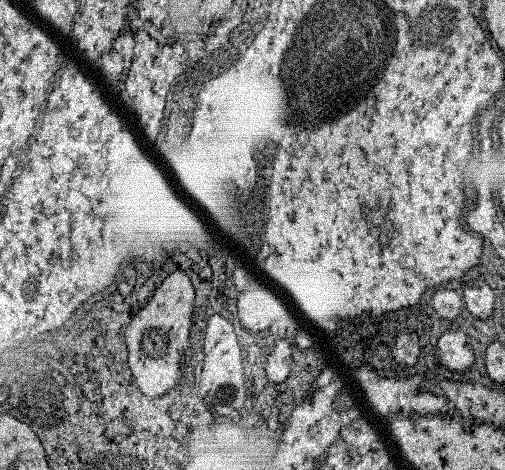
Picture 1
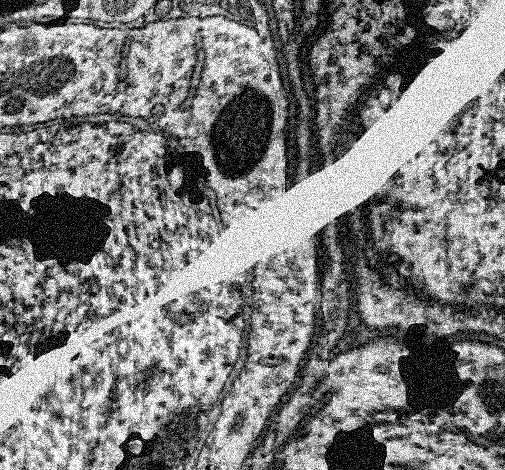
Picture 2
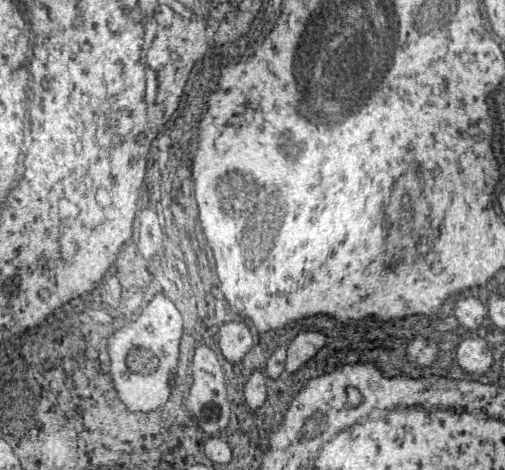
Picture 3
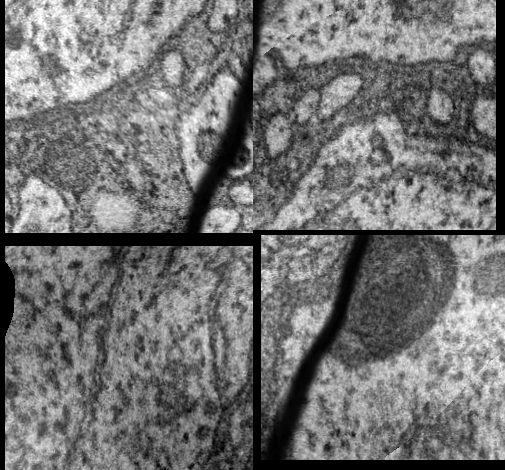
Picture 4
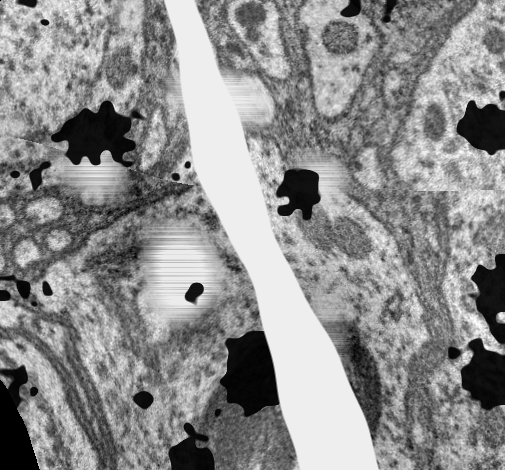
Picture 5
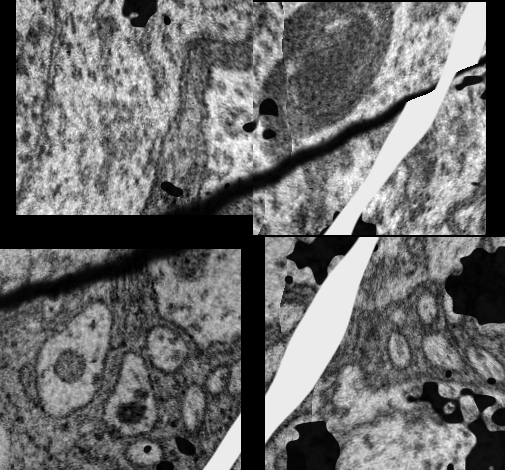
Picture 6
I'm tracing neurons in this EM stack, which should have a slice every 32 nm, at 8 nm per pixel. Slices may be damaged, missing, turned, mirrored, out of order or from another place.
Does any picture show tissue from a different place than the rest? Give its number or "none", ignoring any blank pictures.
2

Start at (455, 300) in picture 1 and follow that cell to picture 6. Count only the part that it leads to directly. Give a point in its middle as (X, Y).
(426, 304)

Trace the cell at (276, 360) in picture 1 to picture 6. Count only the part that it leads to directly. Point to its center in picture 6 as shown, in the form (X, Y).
(193, 406)

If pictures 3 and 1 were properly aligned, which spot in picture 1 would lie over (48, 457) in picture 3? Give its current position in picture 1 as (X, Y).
(73, 444)

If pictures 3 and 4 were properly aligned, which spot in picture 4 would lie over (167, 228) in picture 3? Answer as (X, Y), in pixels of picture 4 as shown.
(245, 8)

